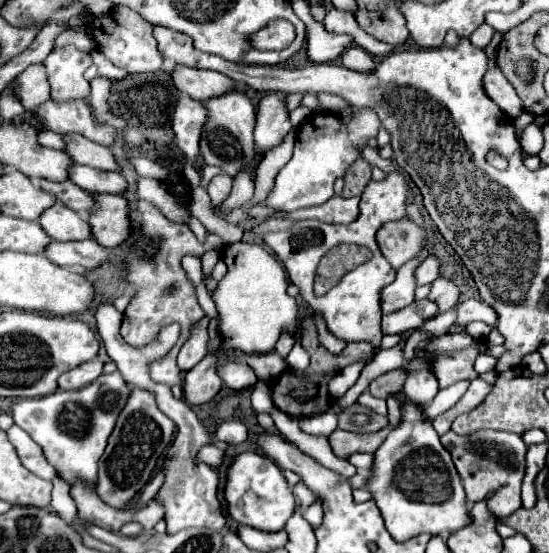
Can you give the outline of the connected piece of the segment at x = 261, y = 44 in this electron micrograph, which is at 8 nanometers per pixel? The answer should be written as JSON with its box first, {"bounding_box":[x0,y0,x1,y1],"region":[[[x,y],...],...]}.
{"bounding_box":[252,20,294,50],"region":[[[272,20],[258,34],[252,36],[252,44],[258,50],[282,50],[294,40],[294,26],[286,20]]]}

